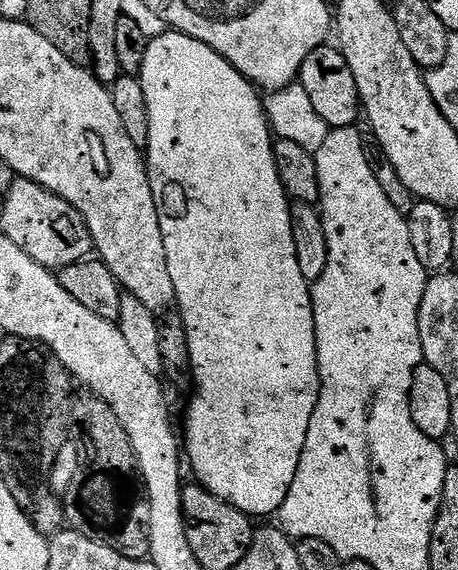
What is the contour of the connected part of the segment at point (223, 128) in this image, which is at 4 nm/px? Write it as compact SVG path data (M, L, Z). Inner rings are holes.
M165 32L151 39L138 77L142 92L146 92L146 108L150 116L150 136L146 147L148 179L154 192L154 204L158 208L162 244L166 244L166 264L170 267L170 280L174 283L174 306L175 309L180 309L177 310L178 316L186 328L186 340L190 344L192 381L195 390L197 389L188 406L188 415L184 418L184 434L182 430L186 462L187 465L188 462L192 465L192 470L196 473L195 481L214 496L218 496L218 500L249 516L275 515L290 492L290 484L294 484L294 472L298 472L302 448L306 448L306 432L310 432L310 420L314 417L314 408L318 408L320 399L320 373L312 288L306 276L302 276L302 268L298 264L298 248L294 248L292 206L278 176L272 127L268 125L264 103L257 87L243 78L222 56L218 56L218 52L185 34Z

